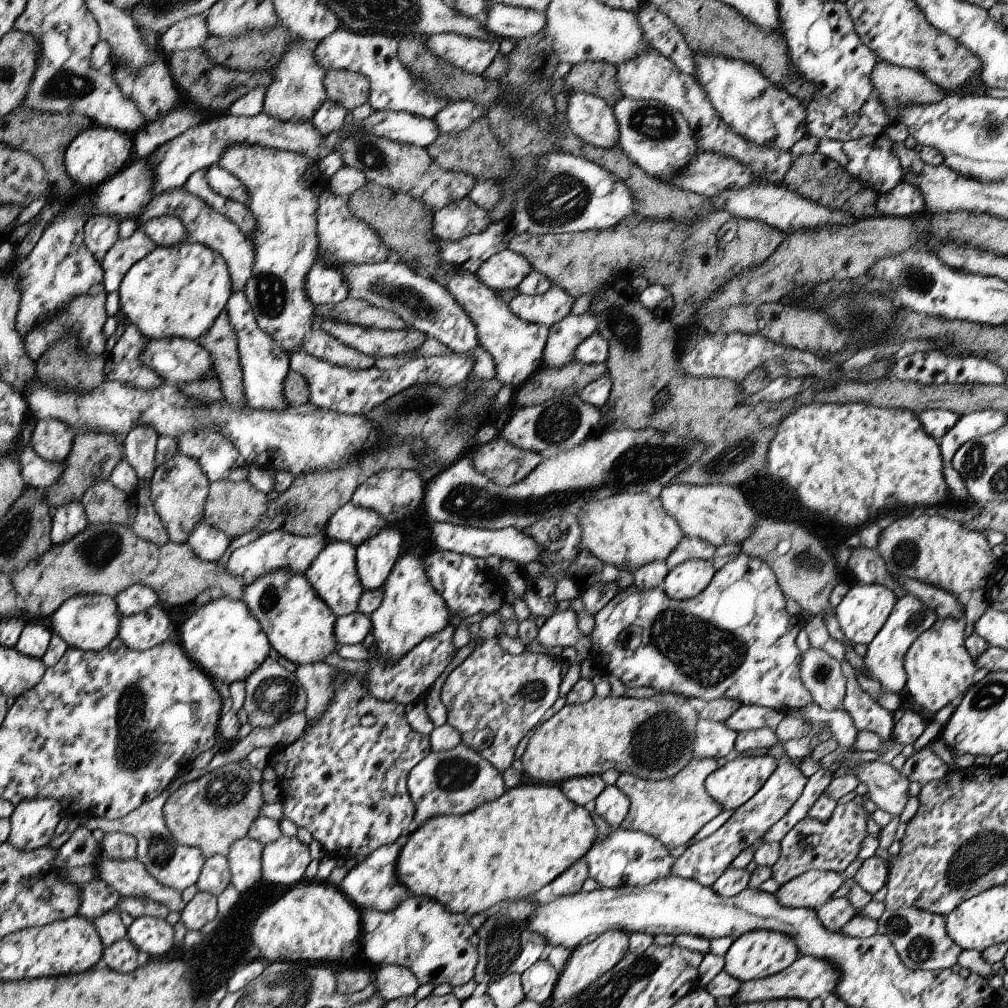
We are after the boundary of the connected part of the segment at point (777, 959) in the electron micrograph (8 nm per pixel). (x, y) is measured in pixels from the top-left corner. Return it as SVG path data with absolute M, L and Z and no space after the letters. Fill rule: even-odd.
M765 929L756 930L746 932L731 945L724 956L724 971L728 972L730 977L746 983L776 975L791 966L800 956L795 940L789 935Z

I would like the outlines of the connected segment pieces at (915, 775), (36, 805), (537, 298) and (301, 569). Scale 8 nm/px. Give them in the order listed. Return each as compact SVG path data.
M924 747L906 760L902 774L909 782L925 783L941 780L949 772L946 765L930 748Z
M27 799L15 806L11 835L7 844L22 851L48 846L54 828L60 822L60 802L55 799Z
M552 285L542 295L516 296L509 303L509 308L522 321L550 328L570 315L575 300L562 288Z
M288 531L264 533L258 539L232 552L227 563L227 572L232 576L242 576L247 580L258 579L267 572L278 568L288 568L293 573L305 573L326 542L327 537L324 532L310 537L292 535Z

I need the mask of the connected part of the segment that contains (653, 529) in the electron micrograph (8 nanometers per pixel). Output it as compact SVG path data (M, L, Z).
M648 492L619 493L609 498L588 500L578 514L582 547L604 563L623 565L630 571L647 563L668 559L684 534L663 508L658 497Z

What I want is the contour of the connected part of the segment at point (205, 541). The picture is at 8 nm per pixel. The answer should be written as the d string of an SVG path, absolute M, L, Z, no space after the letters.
M204 519L192 530L186 543L191 546L201 560L216 562L230 547L231 538L222 530L212 527Z

